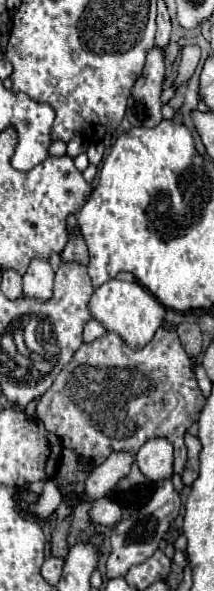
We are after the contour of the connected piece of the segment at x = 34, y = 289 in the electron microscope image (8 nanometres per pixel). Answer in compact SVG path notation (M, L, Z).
M39 257L31 259L23 275L23 293L41 301L49 299L53 289L53 277L55 277L55 271L47 259L39 259Z

